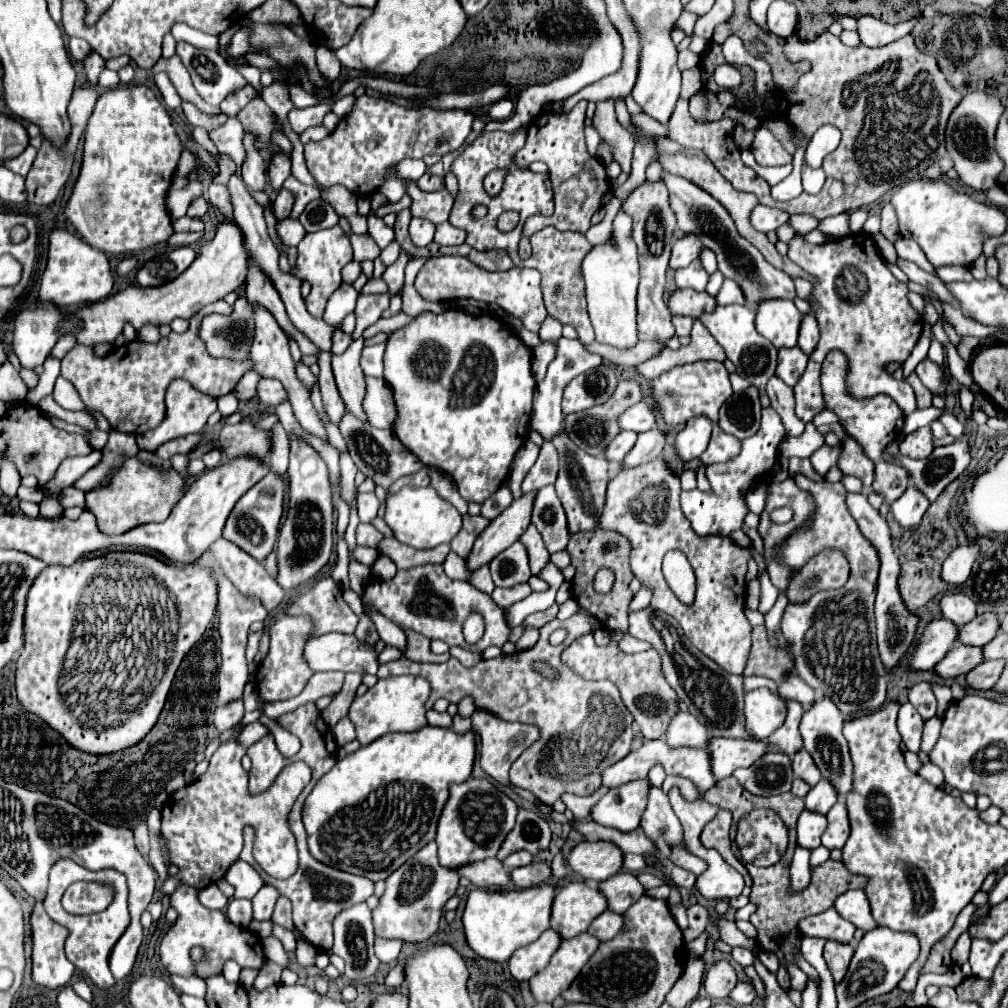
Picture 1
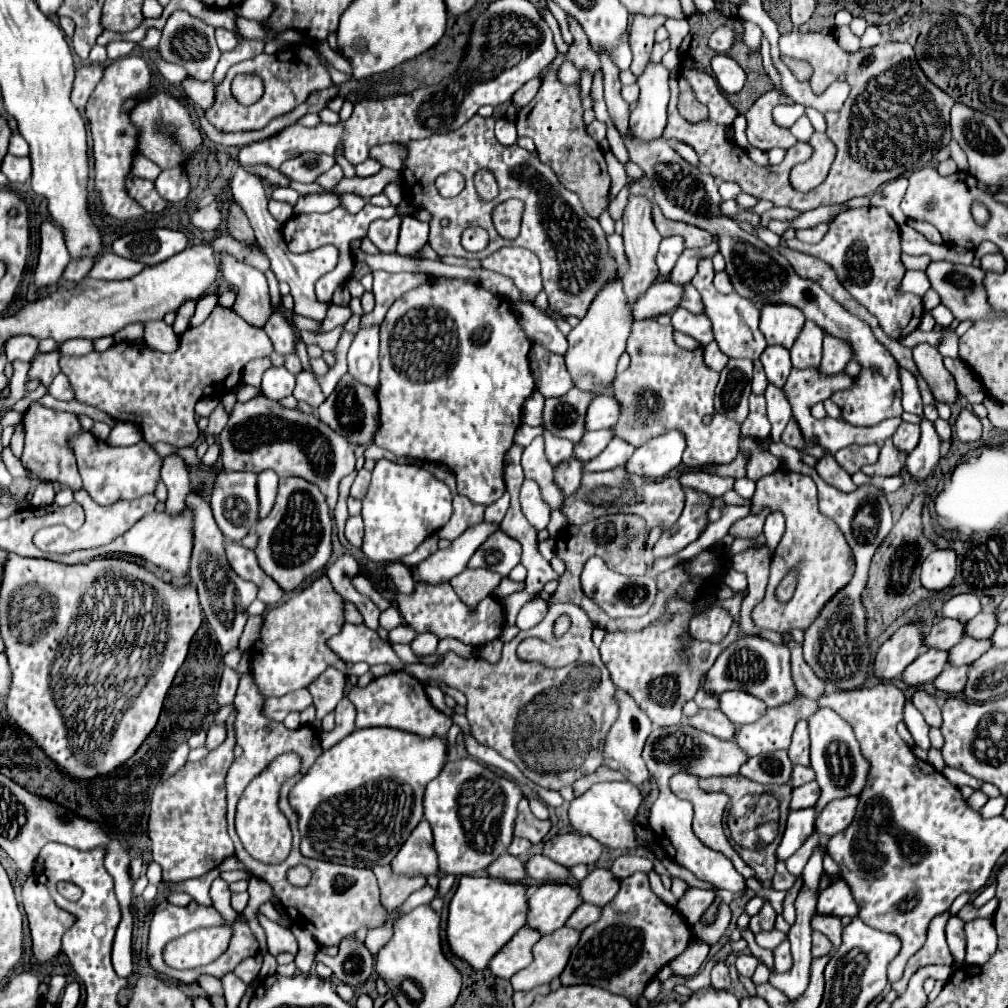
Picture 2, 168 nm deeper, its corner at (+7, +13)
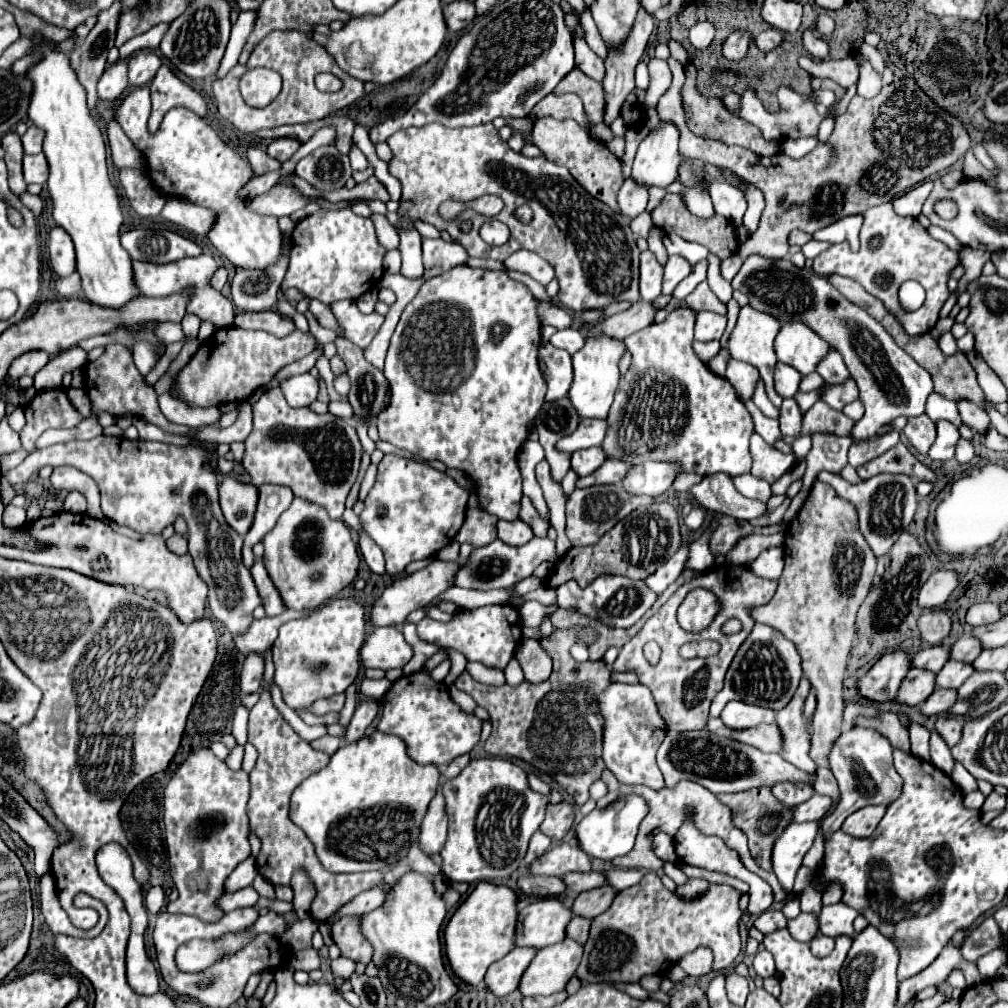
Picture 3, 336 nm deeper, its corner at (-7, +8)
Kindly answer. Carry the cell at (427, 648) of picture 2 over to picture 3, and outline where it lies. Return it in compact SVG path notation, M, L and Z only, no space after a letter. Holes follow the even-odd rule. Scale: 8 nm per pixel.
M439 651L425 663L425 671L397 679L387 691L387 699L383 699L383 711L377 725L381 733L401 737L407 745L409 757L419 765L431 763L437 767L447 767L455 757L469 753L481 737L481 719L477 719L473 713L465 713L449 697L449 687L445 683L435 683L429 677L429 671L443 659L447 659L447 655L445 651Z

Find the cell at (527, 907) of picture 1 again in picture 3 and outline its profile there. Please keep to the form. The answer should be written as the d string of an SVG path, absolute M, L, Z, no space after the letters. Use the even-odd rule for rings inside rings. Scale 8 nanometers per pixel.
M481 881L457 907L445 927L445 955L453 973L467 985L481 985L487 967L503 959L515 947L517 893L507 885Z

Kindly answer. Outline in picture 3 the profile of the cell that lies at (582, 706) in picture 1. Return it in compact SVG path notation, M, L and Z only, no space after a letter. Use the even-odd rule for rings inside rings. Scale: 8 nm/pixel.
M591 627L555 629L551 637L541 641L543 649L553 659L553 673L547 681L537 685L523 681L517 687L491 687L477 683L467 671L455 681L457 689L469 693L477 705L487 709L491 715L493 733L485 743L485 751L493 757L517 757L531 763L559 783L579 807L587 803L589 787L605 769L601 759L603 719L597 713L593 695L609 685L611 671L603 661L575 661L569 655L569 647L573 643L591 645L593 639L595 631Z

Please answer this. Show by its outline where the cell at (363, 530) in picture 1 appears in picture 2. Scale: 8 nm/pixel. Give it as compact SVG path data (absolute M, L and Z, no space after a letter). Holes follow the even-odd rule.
M351 516L347 520L347 526L345 526L345 536L347 540L353 544L353 546L361 546L361 540L363 540L363 520L361 516Z

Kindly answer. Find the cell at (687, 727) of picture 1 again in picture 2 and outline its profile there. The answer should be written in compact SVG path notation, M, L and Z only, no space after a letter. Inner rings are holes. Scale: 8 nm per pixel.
M699 710L695 716L685 718L685 724L689 724L691 728L697 728L701 732L713 734L721 740L731 740L735 736L735 726L719 710Z

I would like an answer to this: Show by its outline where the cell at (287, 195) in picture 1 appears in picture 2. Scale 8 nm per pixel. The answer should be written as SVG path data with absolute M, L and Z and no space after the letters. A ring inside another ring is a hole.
M303 154L303 156L297 156L293 160L287 160L285 164L281 164L279 170L283 176L289 176L289 180L311 184L311 182L315 182L317 176L327 172L333 164L335 164L335 158L331 158L331 156Z

